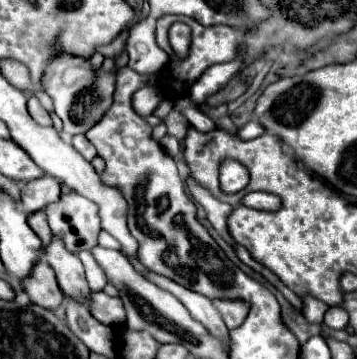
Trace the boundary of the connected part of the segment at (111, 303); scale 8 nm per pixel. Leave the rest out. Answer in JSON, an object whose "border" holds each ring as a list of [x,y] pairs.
{"border":[[[92,293],[92,309],[90,313],[104,325],[120,327],[124,325],[124,307],[118,297],[108,297],[106,293]]]}

